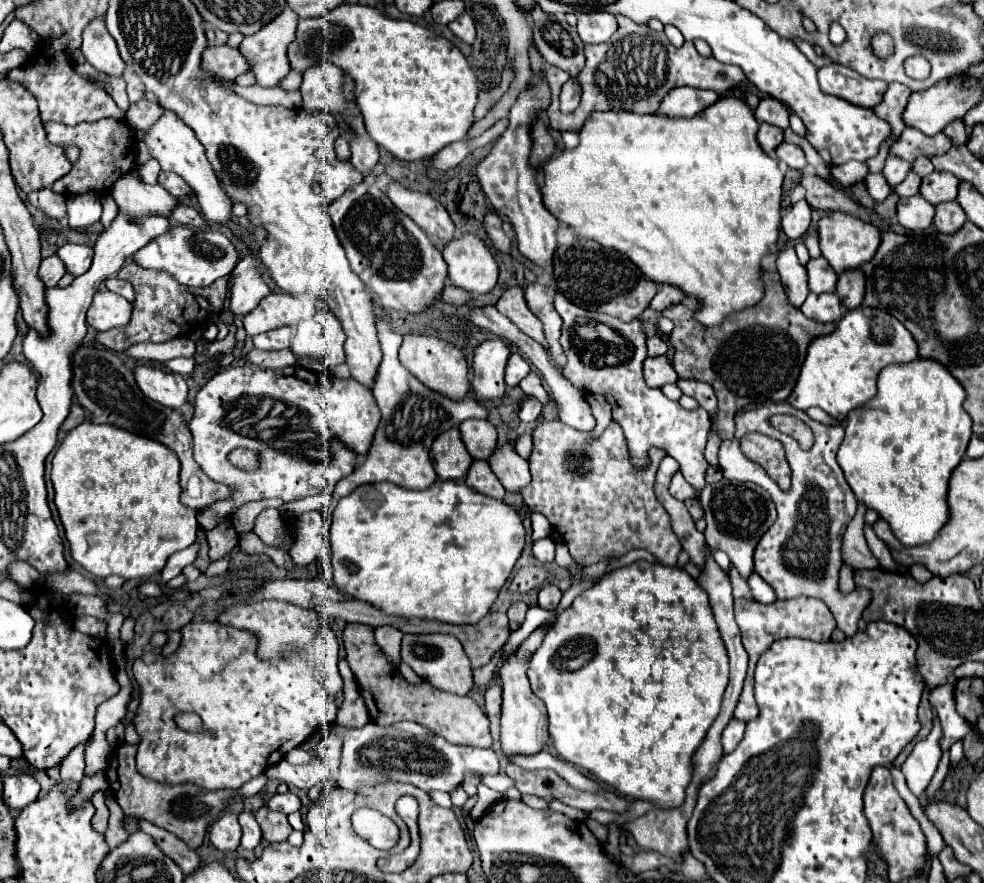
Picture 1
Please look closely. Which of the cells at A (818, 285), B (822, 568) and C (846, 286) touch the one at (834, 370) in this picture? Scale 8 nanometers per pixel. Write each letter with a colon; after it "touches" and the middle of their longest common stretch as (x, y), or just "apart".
A: apart
B: touches (795, 407)
C: touches (853, 308)

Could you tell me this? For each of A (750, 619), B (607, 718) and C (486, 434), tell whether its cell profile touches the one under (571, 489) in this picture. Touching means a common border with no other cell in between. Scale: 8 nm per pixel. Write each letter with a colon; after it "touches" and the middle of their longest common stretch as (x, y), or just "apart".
A: apart
B: touches (666, 565)
C: apart

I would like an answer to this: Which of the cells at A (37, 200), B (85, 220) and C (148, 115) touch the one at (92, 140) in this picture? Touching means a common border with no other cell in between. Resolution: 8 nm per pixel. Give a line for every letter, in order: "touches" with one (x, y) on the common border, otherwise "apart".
A: touches (58, 192)
B: touches (85, 193)
C: touches (129, 124)

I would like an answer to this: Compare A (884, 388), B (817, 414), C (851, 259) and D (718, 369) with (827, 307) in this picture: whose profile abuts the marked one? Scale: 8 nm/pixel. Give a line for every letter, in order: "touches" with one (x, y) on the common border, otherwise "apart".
A: apart
B: apart
C: apart
D: touches (814, 319)

